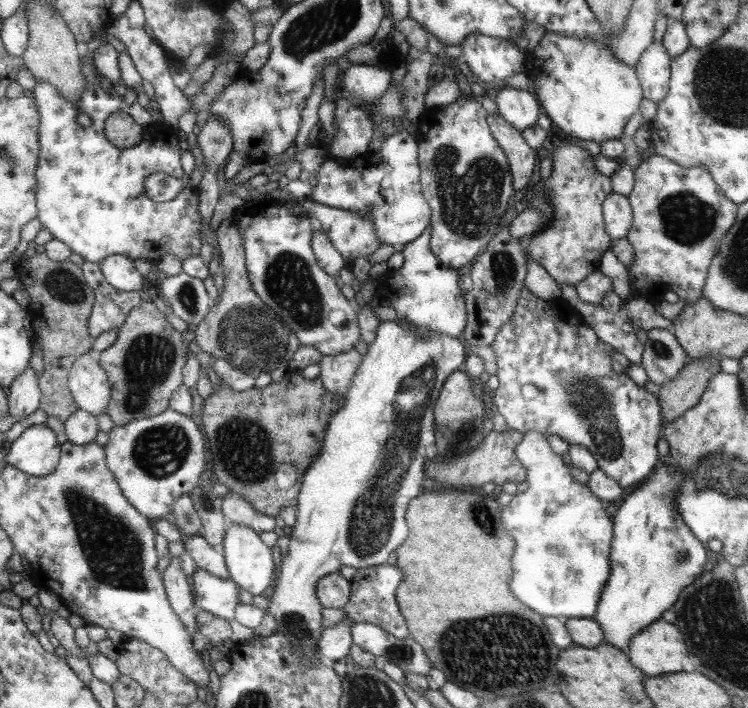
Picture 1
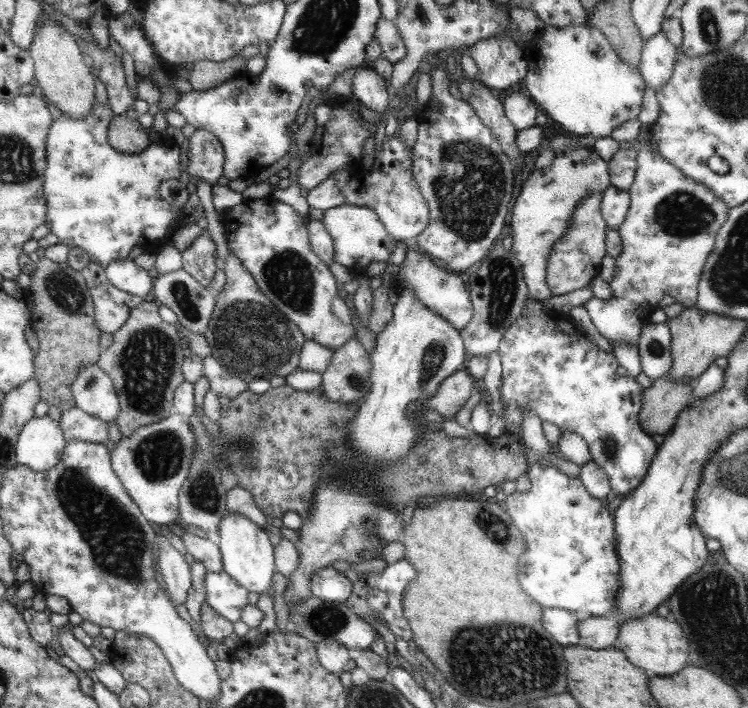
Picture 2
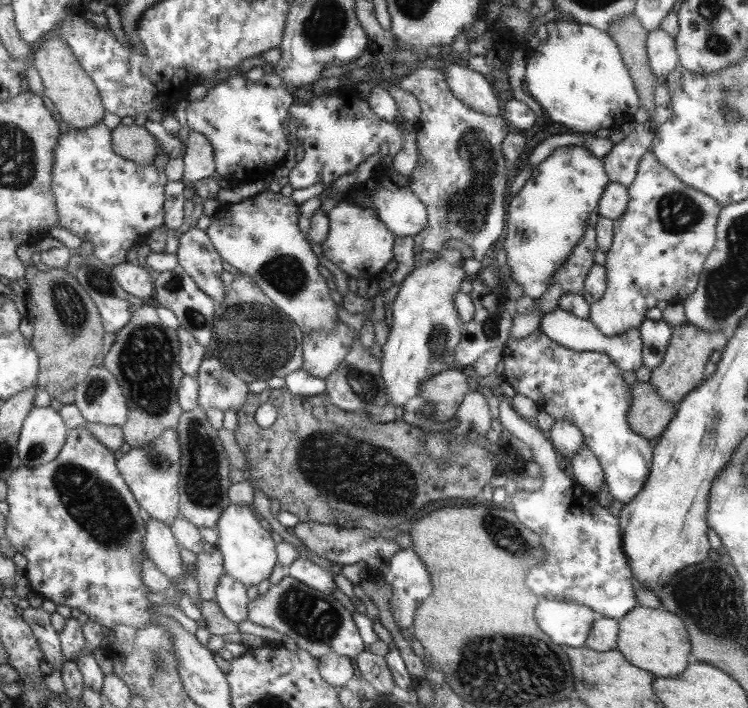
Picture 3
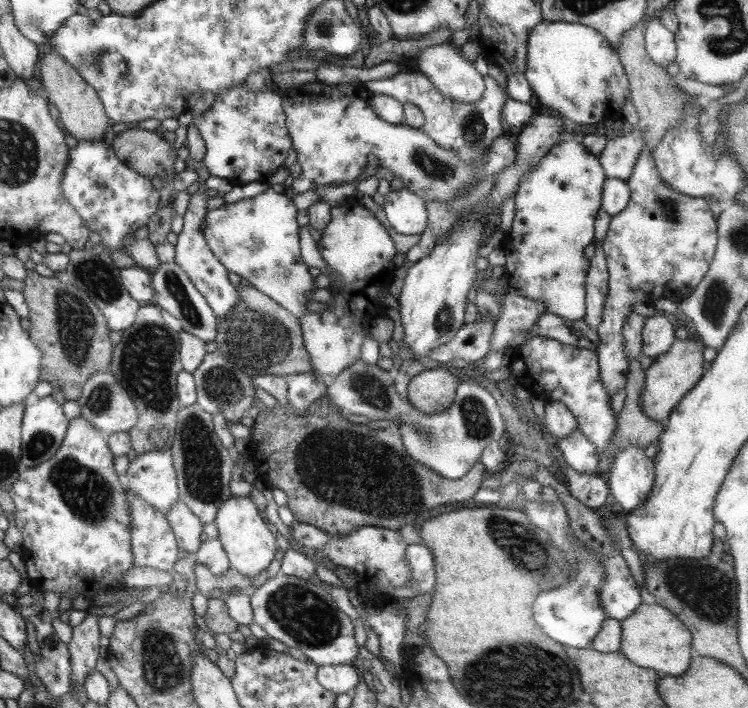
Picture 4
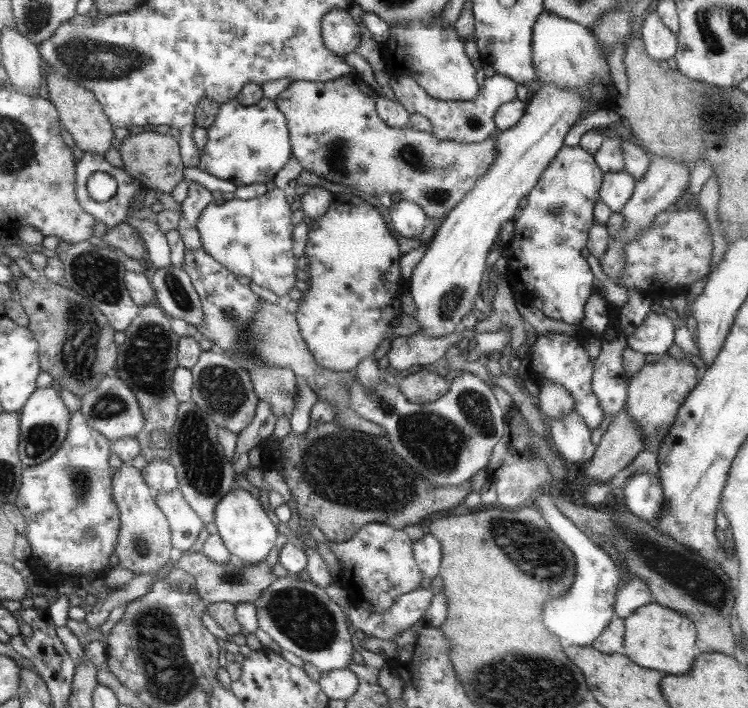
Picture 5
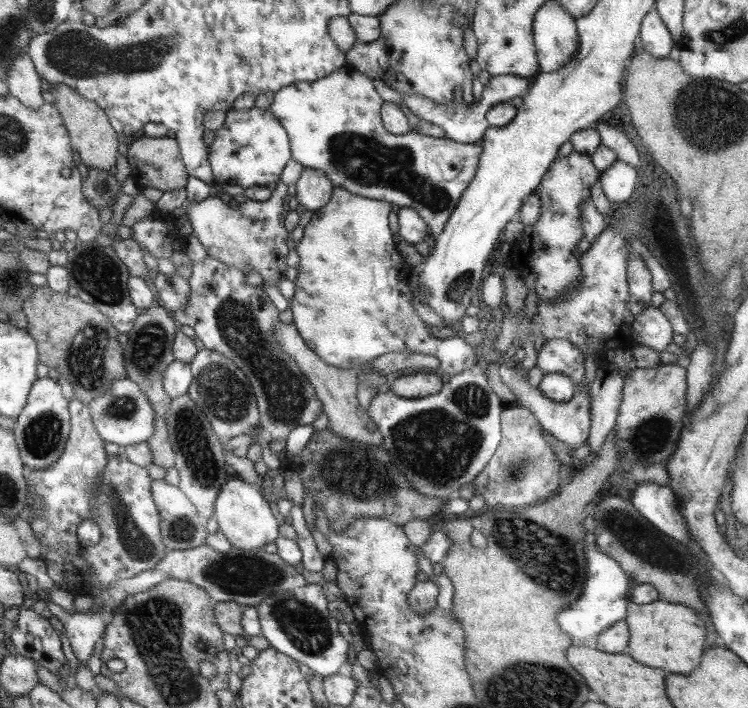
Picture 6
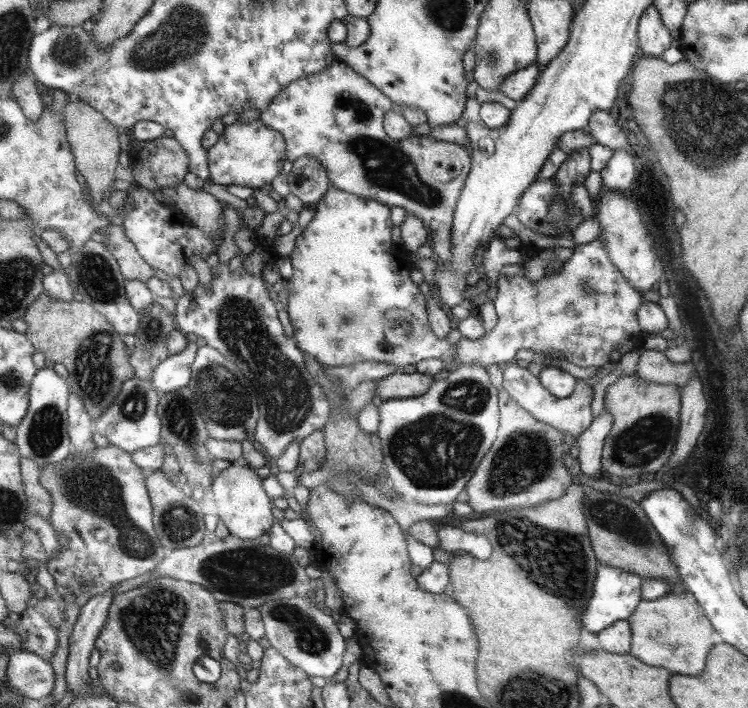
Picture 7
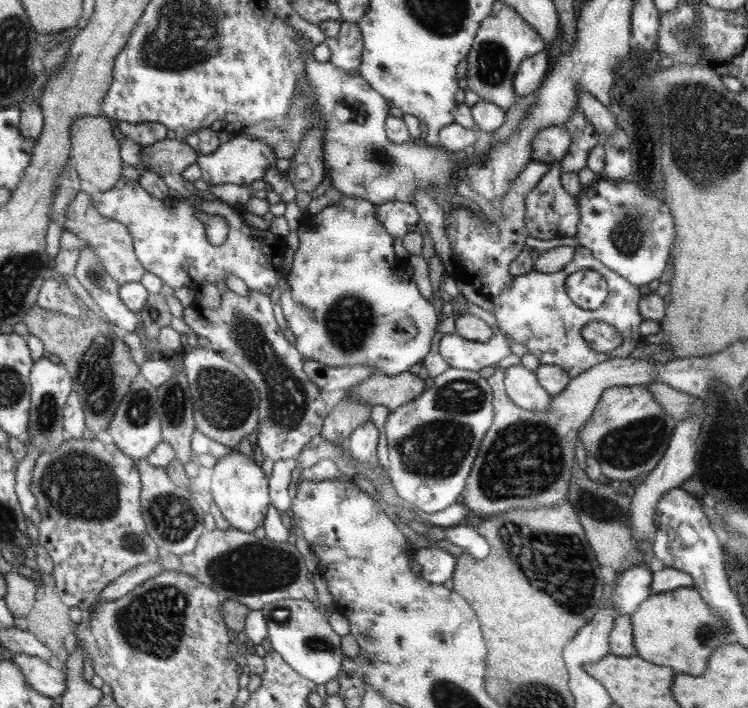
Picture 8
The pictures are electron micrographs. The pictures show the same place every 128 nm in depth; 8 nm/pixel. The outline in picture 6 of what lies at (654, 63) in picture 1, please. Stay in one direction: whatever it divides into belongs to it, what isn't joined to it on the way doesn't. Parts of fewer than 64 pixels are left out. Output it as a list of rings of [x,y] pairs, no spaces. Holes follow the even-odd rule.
[[[650,11],[642,20],[641,39],[644,51],[657,59],[669,57],[675,41],[658,11]]]

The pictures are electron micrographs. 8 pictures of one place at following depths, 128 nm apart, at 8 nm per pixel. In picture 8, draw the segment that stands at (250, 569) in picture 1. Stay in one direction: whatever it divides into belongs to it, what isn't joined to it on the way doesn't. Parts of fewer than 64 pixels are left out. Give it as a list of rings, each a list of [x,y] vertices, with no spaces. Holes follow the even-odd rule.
[[[237,448],[217,459],[212,474],[212,494],[214,494],[214,502],[220,506],[222,514],[228,523],[232,524],[232,528],[240,532],[253,533],[265,523],[271,501],[268,500],[268,478],[252,458],[240,454]]]

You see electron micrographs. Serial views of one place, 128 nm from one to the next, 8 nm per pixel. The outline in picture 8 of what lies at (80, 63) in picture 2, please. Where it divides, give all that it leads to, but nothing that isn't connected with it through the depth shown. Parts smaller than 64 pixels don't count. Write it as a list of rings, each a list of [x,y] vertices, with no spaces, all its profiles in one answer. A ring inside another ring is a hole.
[[[84,116],[72,127],[72,164],[81,173],[82,180],[107,192],[116,187],[122,176],[122,160],[118,154],[118,140],[112,134],[112,124],[106,117]]]

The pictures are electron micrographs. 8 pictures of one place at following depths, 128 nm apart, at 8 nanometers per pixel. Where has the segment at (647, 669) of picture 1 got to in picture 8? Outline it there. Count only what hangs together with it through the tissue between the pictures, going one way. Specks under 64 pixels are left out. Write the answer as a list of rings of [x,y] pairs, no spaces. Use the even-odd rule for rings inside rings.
[[[692,587],[676,588],[662,594],[651,592],[631,614],[631,621],[635,652],[642,660],[670,666],[676,672],[690,676],[702,676],[710,654],[732,638],[729,625]]]

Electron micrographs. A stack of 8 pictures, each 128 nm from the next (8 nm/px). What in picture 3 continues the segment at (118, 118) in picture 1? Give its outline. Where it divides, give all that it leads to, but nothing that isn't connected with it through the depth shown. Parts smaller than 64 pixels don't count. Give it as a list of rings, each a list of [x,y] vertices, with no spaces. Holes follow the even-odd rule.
[[[118,125],[112,132],[113,148],[126,160],[138,165],[152,164],[160,154],[161,147],[156,137],[146,131],[143,126]]]

